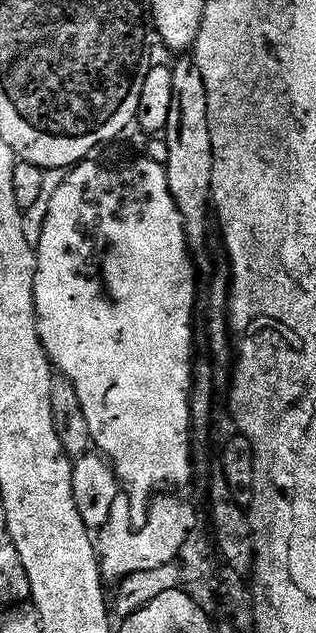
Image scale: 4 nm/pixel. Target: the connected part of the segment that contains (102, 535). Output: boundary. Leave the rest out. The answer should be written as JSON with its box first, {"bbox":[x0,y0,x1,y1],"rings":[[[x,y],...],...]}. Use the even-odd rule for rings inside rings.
{"bbox":[98,497,180,581],"rings":[[[168,497],[153,498],[148,508],[148,517],[137,530],[141,530],[137,535],[132,535],[131,529],[133,530],[133,528],[127,522],[125,522],[126,524],[120,523],[120,515],[116,513],[110,517],[110,521],[105,527],[100,528],[98,532],[98,558],[100,560],[100,570],[105,580],[119,581],[128,575],[142,573],[146,569],[158,569],[177,558],[178,538],[176,539],[176,534],[180,531],[180,503],[176,499],[164,498]]]}

